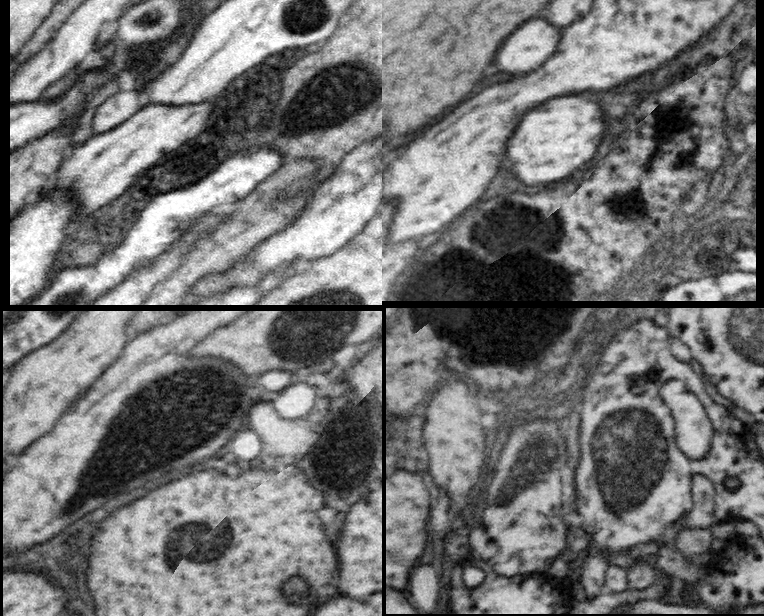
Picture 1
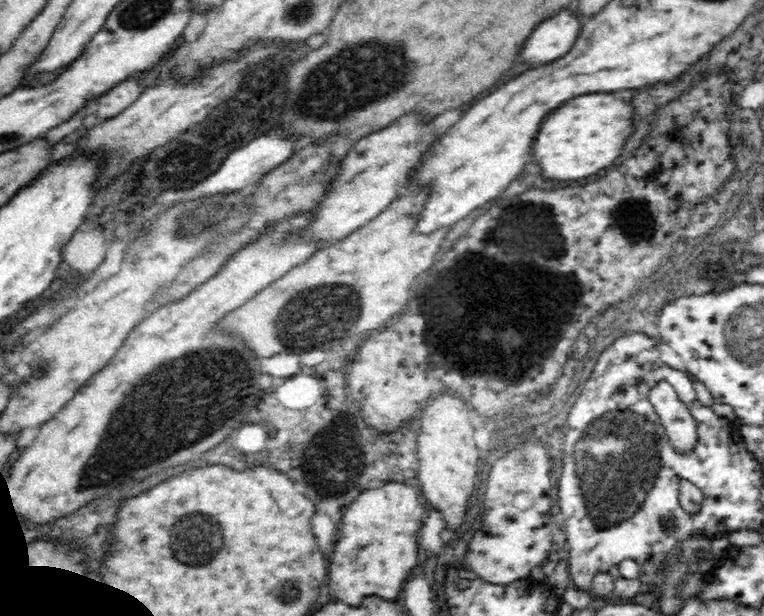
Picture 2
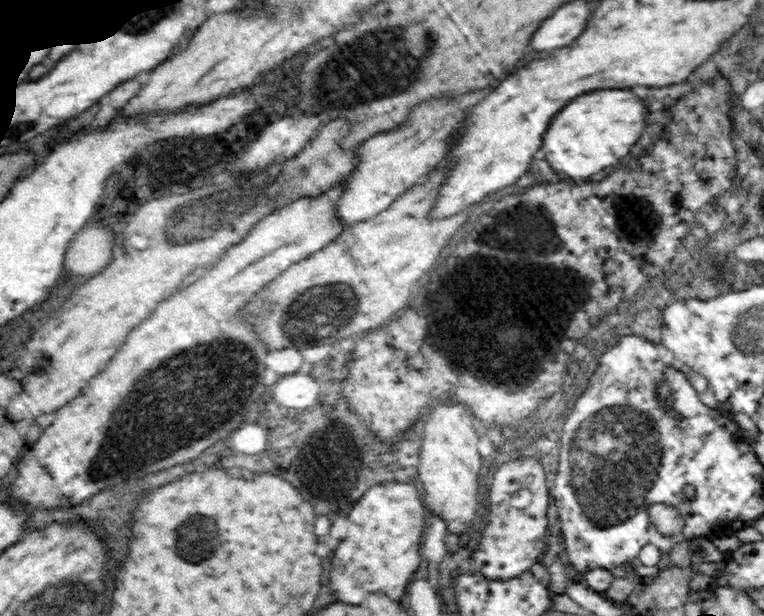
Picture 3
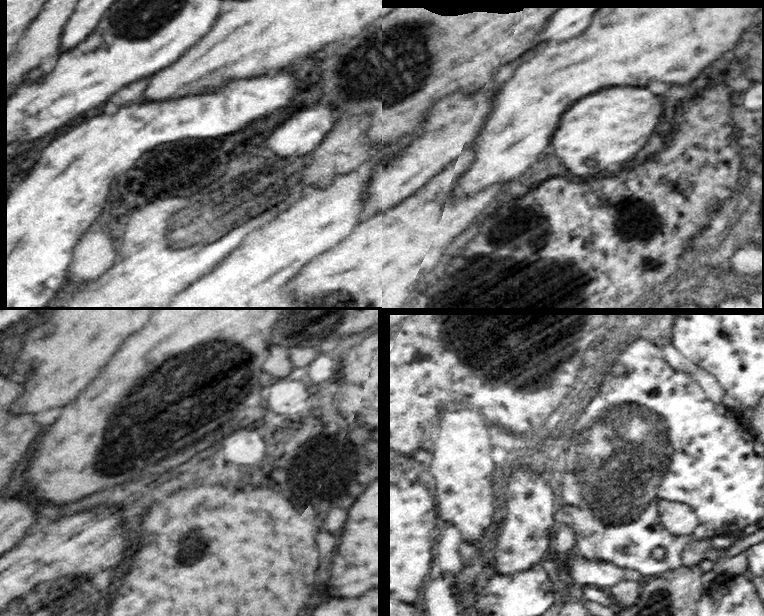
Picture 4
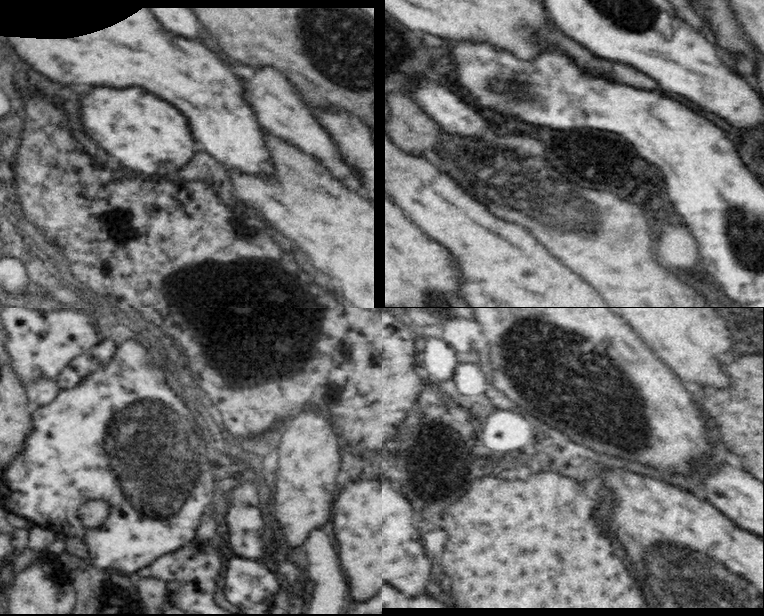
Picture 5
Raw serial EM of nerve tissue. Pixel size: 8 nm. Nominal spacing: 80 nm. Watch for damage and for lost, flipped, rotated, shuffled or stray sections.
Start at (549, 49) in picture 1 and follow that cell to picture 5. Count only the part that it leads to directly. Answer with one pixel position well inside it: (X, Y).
(174, 16)

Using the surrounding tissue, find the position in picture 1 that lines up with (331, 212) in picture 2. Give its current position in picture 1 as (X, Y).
(334, 215)

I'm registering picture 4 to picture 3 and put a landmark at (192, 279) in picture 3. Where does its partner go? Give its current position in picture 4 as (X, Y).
(195, 284)

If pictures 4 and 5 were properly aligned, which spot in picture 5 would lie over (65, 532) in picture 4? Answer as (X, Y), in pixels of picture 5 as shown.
(690, 515)

